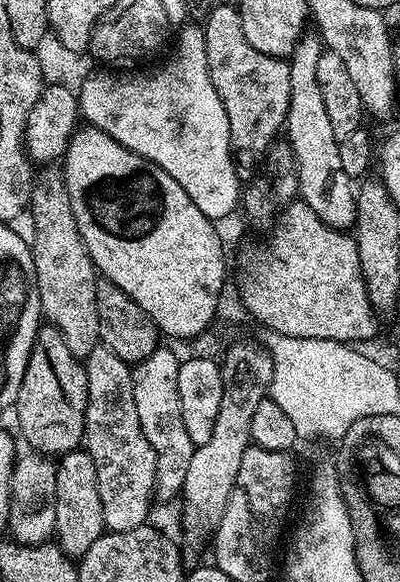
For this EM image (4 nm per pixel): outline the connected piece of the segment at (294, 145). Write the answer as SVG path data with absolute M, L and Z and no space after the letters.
M304 33L289 62L289 113L285 124L285 139L290 143L291 151L299 162L298 198L325 225L338 231L347 231L355 225L356 188L353 178L345 173L338 157L340 139L333 133L333 124L329 122L329 112L325 109L325 100L321 97L321 84L317 81L317 61L324 53L323 40L315 33Z

